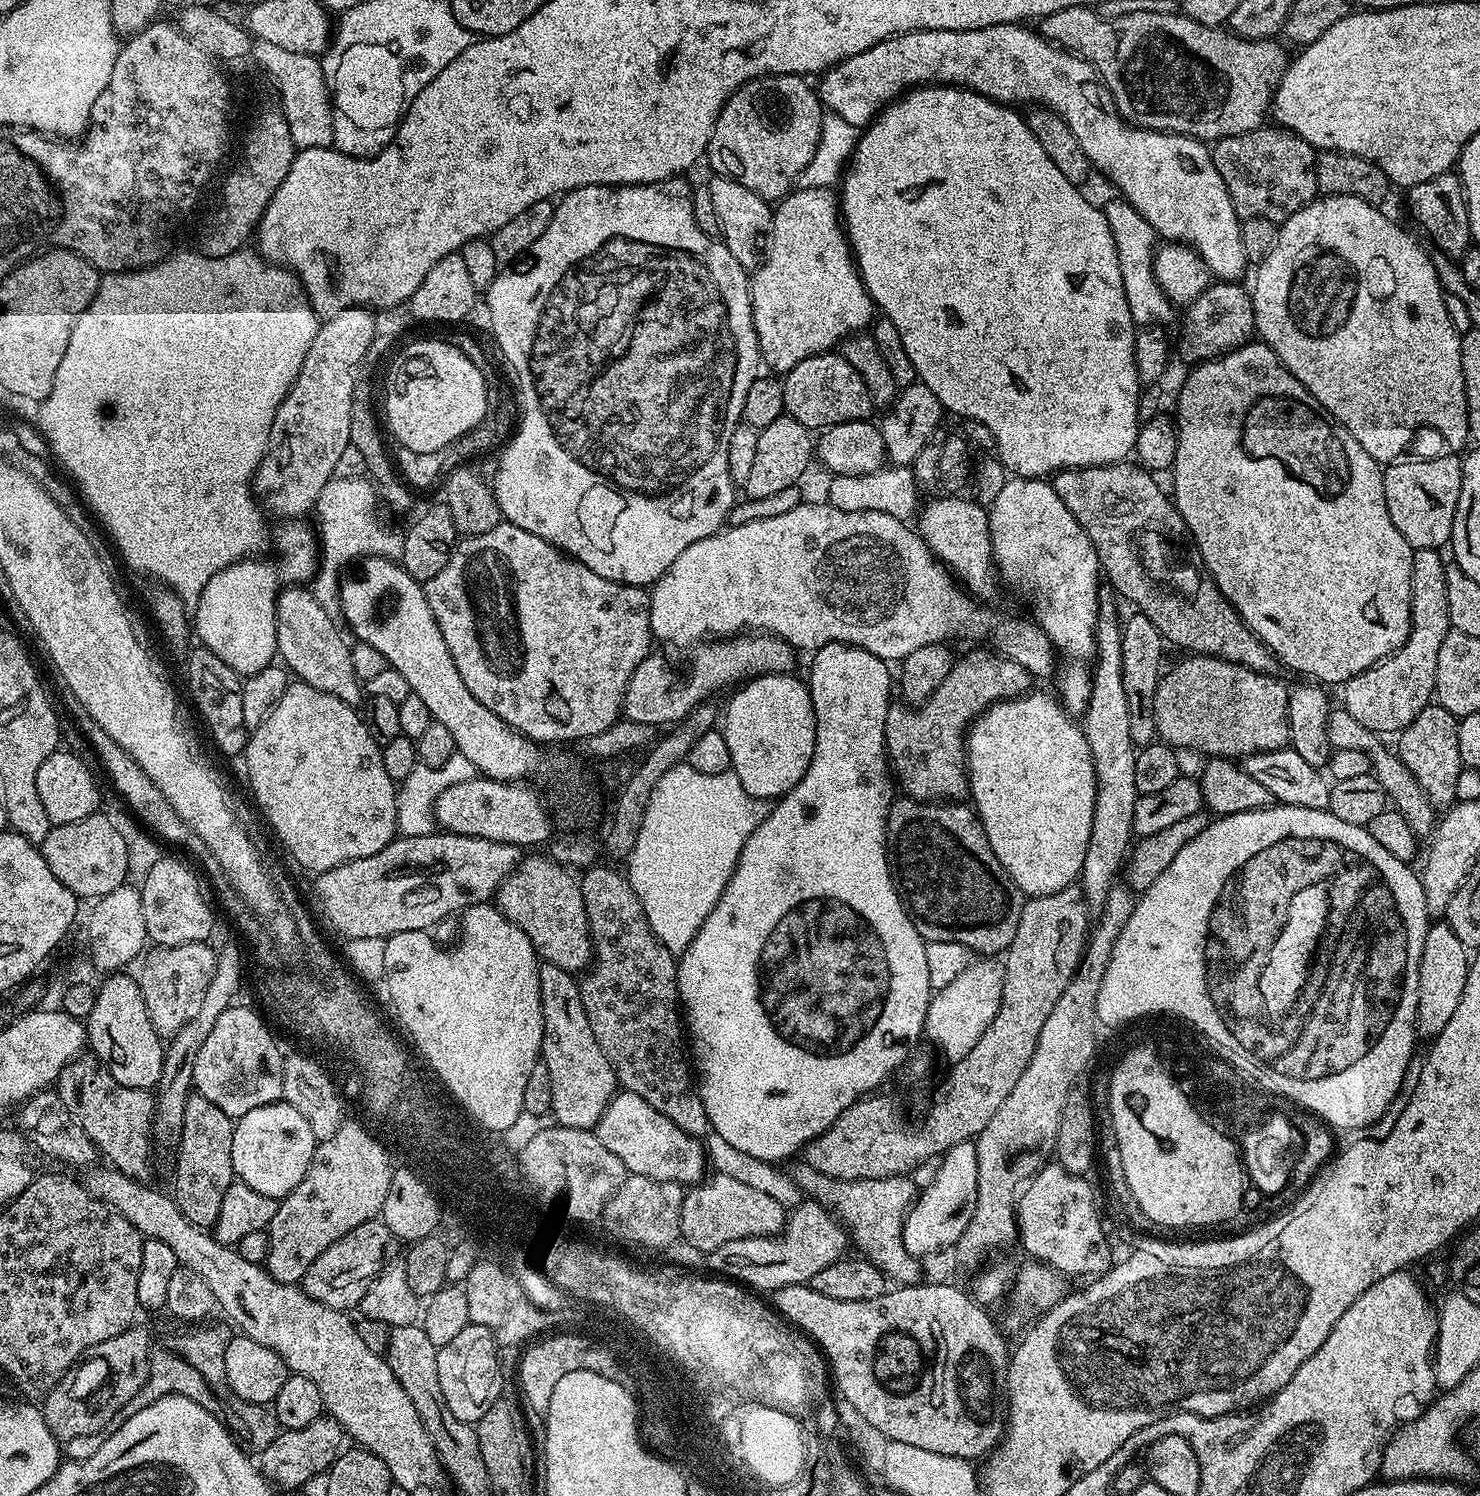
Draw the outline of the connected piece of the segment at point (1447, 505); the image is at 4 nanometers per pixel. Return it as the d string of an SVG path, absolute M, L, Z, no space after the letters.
M1459 455L1432 456L1429 460L1401 459L1383 469L1386 510L1390 510L1390 522L1398 526L1398 534L1410 542L1413 550L1417 548L1443 549L1451 541L1454 514L1458 506L1458 494L1462 490L1462 460Z

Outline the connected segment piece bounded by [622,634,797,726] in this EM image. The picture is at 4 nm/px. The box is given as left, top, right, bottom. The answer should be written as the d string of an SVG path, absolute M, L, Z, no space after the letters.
M767 634L716 638L711 642L701 643L693 652L696 653L689 658L689 665L684 664L681 668L668 668L667 662L657 654L647 656L638 670L634 670L626 686L623 719L653 726L671 726L686 718L686 714L690 714L699 704L711 701L712 695L719 688L731 689L749 678L765 674L791 673L792 663L797 656L791 644L787 644L779 636Z

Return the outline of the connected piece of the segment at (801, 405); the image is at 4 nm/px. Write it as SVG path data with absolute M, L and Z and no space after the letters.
M835 351L811 356L794 366L782 380L784 386L784 411L810 430L823 430L855 420L867 420L874 405L866 390L866 382L858 378L858 370Z

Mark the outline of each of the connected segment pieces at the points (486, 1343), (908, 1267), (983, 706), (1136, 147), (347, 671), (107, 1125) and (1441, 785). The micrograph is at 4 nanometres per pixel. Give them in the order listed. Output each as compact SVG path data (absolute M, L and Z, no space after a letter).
M468 1323L466 1330L446 1342L436 1350L438 1354L438 1382L442 1386L442 1394L446 1397L446 1406L454 1413L458 1422L476 1425L494 1406L494 1402L501 1399L504 1388L504 1372L500 1369L500 1354L502 1348L496 1344L493 1329L486 1326Z
M796 1163L791 1165L790 1175L803 1195L827 1208L847 1229L851 1243L860 1247L858 1252L863 1259L878 1266L878 1270L882 1270L889 1281L897 1285L921 1283L921 1261L912 1256L903 1244L904 1220L918 1195L918 1186L916 1188L911 1175L887 1176L881 1180L839 1180L814 1170L809 1164Z
M976 652L965 660L953 663L950 674L930 694L930 698L922 705L912 707L903 702L889 707L886 726L884 727L884 747L890 761L891 771L897 785L904 787L905 797L925 802L960 802L969 795L968 765L966 763L966 737L975 717L1002 700L1013 700L1016 696L1025 695L1029 691L1030 677L1028 671L1018 662L1009 660L1007 656L994 654L987 656L984 652Z
M1023 23L986 26L978 30L901 32L870 46L870 50L862 50L862 54L854 54L838 62L823 73L819 80L821 105L859 130L867 128L903 93L917 86L933 84L968 88L971 92L1009 106L1024 104L1048 108L1058 114L1062 122L1070 126L1070 130L1074 130L1074 138L1078 138L1078 146L1082 146L1093 169L1097 173L1105 172L1112 179L1113 186L1120 191L1117 193L1132 204L1134 210L1146 218L1146 222L1150 222L1157 237L1192 248L1209 273L1220 282L1239 281L1244 267L1249 267L1246 250L1242 250L1242 221L1236 215L1234 202L1230 202L1230 194L1226 190L1226 182L1222 182L1222 174L1218 174L1218 166L1214 166L1209 145L1192 136L1183 136L1177 132L1156 132L1153 128L1138 128L1128 123L1118 114L1110 90L1104 86L1103 80L1096 73L1096 67L1089 60L1083 60L1067 48L1053 44L1048 37L1041 36L1039 31L1032 29L1031 32Z
M281 587L276 597L276 650L284 667L299 683L334 694L334 698L356 706L365 699L366 692L354 674L349 641L344 641L341 625L332 620L335 620L333 613L327 612L307 587Z
M81 1054L60 1075L58 1091L82 1130L86 1130L103 1155L104 1152L108 1155L107 1163L111 1167L141 1182L149 1179L154 1149L152 1123L157 1101L149 1089L122 1086L110 1074L105 1061L95 1054Z
M1430 702L1398 736L1401 762L1436 810L1447 810L1457 803L1458 774L1462 767L1458 752L1459 724L1459 719L1450 710L1446 710L1443 704Z

